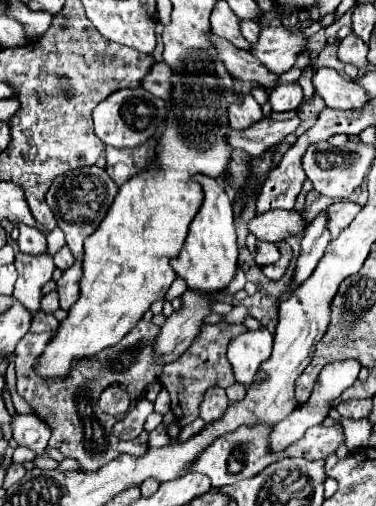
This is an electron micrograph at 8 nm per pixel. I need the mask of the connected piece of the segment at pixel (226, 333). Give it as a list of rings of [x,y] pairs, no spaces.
[[[221,321],[217,325],[207,325],[205,323],[205,325],[201,325],[201,333],[195,337],[195,341],[187,349],[187,353],[183,353],[177,361],[163,367],[159,379],[163,381],[163,385],[169,391],[171,411],[173,411],[179,427],[189,425],[191,421],[195,421],[199,417],[199,405],[201,405],[203,395],[209,387],[213,387],[213,385],[229,387],[229,385],[235,383],[233,369],[231,369],[225,353],[227,353],[227,345],[231,343],[231,339],[237,333],[245,333],[245,331],[247,329],[241,323],[237,323],[237,325],[231,325],[231,323],[225,323],[225,321]]]

